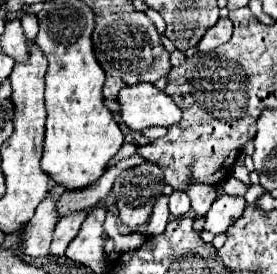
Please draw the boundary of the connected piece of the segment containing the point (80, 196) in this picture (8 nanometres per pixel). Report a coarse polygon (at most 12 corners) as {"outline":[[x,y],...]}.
{"outline":[[139,154],[107,168],[97,182],[67,190],[57,204],[59,216],[89,210],[111,192],[125,168],[147,162]]}

